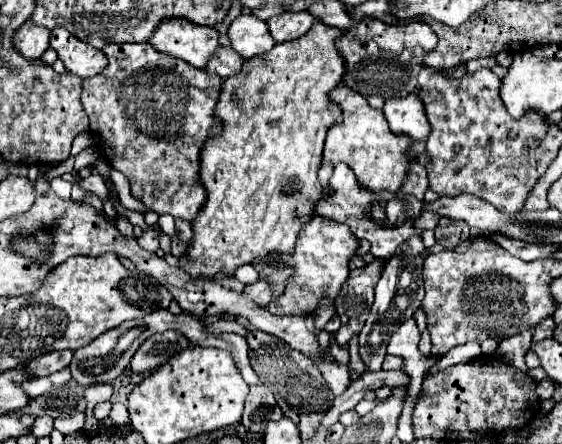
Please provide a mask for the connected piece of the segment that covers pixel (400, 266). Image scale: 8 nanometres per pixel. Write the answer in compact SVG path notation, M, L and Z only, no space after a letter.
M394 254L392 258L388 258L382 278L376 284L376 300L372 304L370 316L360 332L360 358L366 366L366 370L380 370L382 368L388 338L398 330L398 326L404 320L412 318L412 314L420 308L422 298L424 298L422 260L424 258L416 258L416 256L408 256L408 254Z

